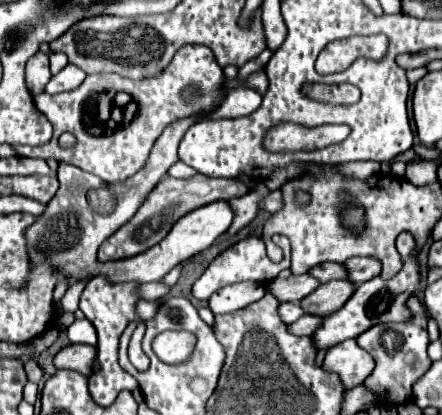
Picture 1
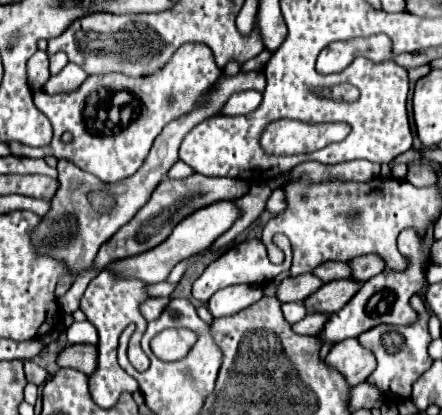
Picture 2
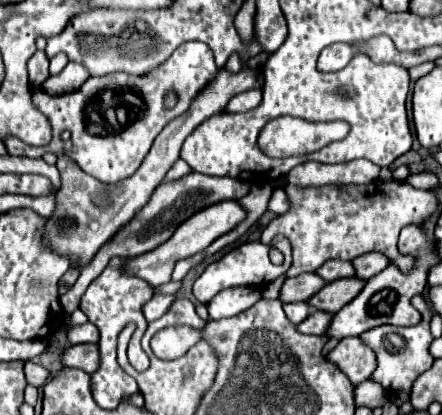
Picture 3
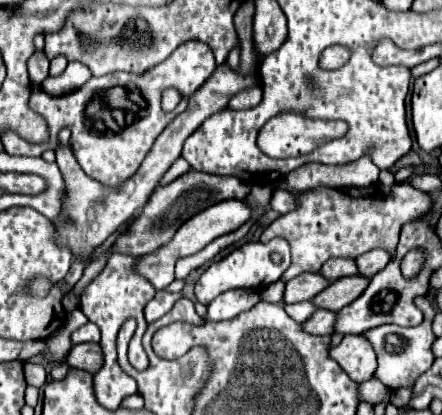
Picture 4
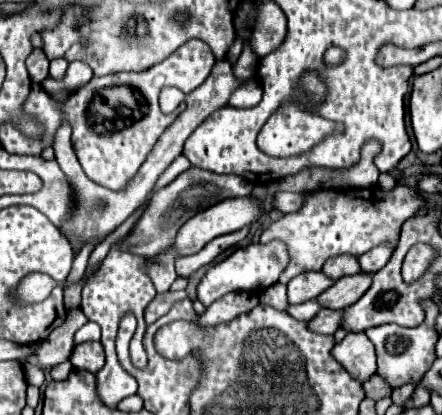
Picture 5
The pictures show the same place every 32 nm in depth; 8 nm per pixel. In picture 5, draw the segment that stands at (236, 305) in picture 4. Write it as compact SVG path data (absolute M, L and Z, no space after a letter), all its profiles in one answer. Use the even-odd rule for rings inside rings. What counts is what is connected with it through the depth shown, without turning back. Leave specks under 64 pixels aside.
M228 292L226 296L212 302L206 312L198 318L198 326L216 326L230 322L236 316L252 310L258 304L258 294L254 292Z

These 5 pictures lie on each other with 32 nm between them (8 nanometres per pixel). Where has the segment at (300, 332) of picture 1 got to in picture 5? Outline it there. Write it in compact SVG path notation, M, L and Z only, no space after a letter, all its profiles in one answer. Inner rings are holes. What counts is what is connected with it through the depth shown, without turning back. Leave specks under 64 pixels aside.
M322 308L318 310L318 314L308 322L308 330L316 332L316 334L334 334L338 330L342 312L340 310L328 310Z

